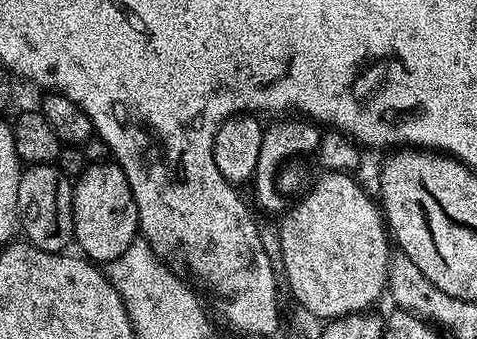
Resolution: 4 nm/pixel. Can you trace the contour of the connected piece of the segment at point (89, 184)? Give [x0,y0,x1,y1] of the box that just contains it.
[72,163,140,265]

